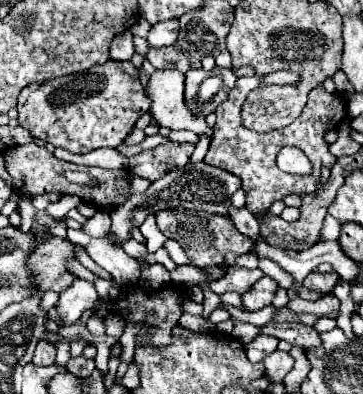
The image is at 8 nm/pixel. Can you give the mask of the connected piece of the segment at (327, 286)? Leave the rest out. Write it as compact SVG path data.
M310 272L304 278L304 286L310 290L318 290L318 292L332 292L332 288L338 284L340 276L336 272L328 272L328 274L320 274L320 272Z

